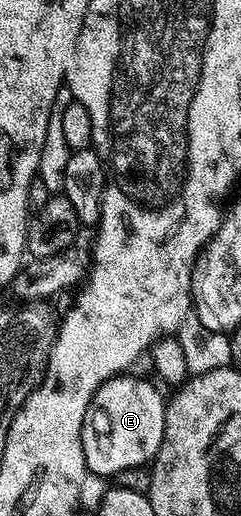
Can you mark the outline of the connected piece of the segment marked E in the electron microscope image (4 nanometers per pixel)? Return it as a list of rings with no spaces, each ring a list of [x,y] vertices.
[[[118,375],[95,391],[91,403],[87,407],[87,415],[83,419],[81,428],[81,442],[85,456],[85,468],[90,474],[97,477],[116,478],[117,473],[127,468],[148,466],[156,457],[159,447],[163,443],[165,434],[165,406],[166,398],[149,381],[133,375]]]

